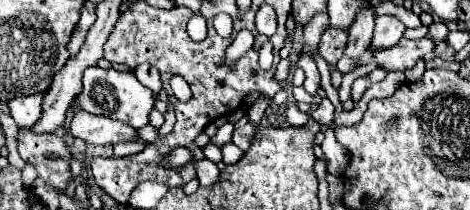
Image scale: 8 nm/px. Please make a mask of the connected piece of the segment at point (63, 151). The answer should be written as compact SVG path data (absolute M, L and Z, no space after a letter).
M20 129L18 151L26 163L36 167L42 181L46 181L58 191L64 191L68 187L72 179L72 149L62 135L32 135L30 129Z

